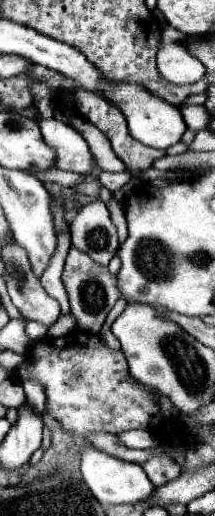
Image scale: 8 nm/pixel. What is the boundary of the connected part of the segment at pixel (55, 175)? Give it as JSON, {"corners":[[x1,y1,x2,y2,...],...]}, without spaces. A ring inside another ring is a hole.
{"corners":[[48,168,44,172,34,172,34,176,42,182,56,182,60,186,74,186,78,184,84,176,82,174,76,174,76,172,64,172,64,170,58,170,58,168]]}

